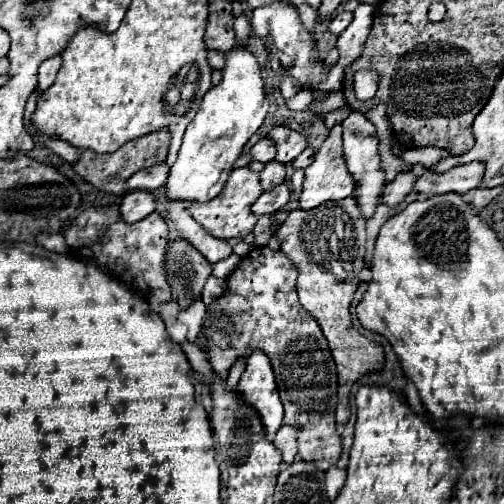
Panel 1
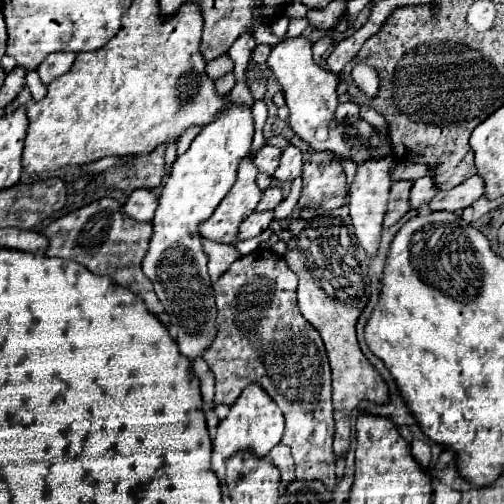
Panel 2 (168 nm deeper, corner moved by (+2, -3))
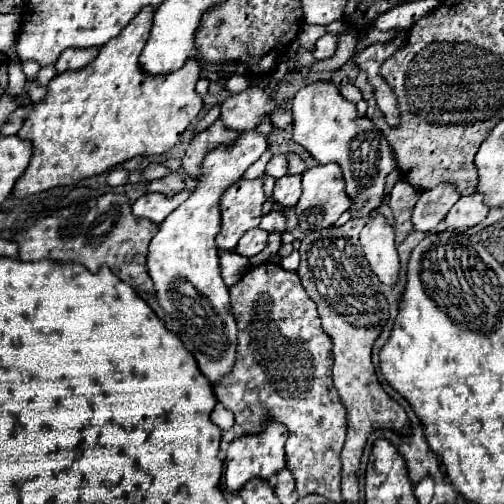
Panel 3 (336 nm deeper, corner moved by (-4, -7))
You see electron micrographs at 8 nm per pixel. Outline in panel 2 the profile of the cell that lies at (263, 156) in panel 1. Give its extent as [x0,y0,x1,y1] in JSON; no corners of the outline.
[254,145,282,175]

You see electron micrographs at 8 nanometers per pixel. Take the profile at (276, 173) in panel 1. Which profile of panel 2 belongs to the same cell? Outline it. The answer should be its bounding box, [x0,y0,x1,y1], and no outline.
[256,187,282,211]

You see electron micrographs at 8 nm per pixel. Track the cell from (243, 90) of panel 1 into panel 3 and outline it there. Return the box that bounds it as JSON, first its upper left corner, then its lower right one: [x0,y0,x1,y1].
[148,131,266,383]

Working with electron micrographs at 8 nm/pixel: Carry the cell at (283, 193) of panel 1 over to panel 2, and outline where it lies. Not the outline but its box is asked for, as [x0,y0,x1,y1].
[238,211,274,241]

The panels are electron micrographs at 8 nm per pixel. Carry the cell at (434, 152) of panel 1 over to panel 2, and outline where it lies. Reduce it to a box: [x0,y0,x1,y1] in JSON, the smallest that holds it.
[350,157,394,257]

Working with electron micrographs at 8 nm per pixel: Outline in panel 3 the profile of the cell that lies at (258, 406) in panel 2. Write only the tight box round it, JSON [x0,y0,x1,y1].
[226,419,288,491]

